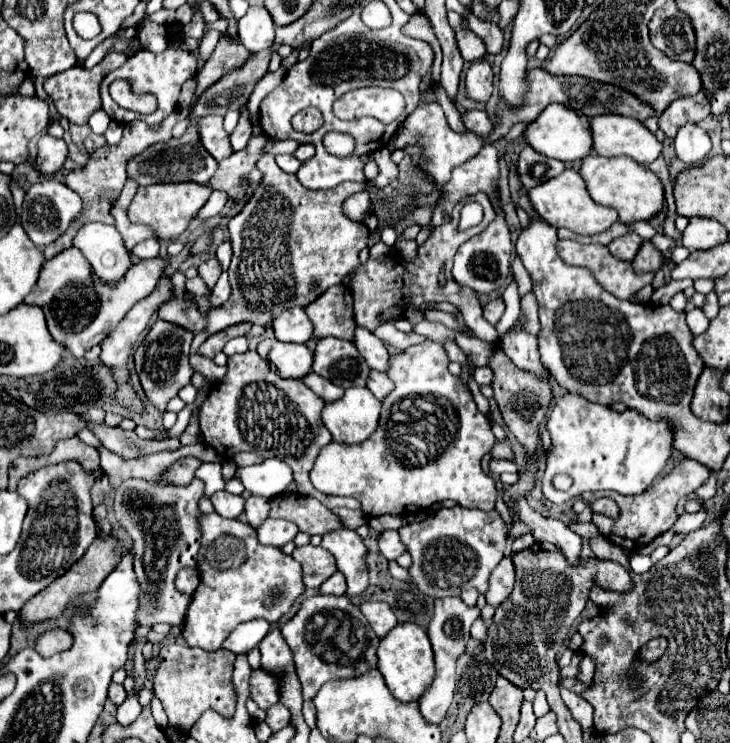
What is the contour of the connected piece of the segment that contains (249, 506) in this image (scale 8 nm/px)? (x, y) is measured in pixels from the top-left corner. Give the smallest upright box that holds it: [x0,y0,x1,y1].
[245,496,269,528]

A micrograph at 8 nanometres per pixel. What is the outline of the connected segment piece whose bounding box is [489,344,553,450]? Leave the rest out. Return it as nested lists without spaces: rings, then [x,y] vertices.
[[[497,344],[495,354],[489,362],[489,368],[493,370],[493,398],[499,404],[499,410],[503,414],[503,420],[507,424],[507,428],[517,436],[517,440],[527,448],[527,450],[535,450],[537,448],[537,440],[539,440],[539,426],[545,422],[547,418],[547,410],[551,404],[551,382],[549,378],[541,378],[535,376],[533,372],[521,370],[517,368],[501,350],[501,346]]]

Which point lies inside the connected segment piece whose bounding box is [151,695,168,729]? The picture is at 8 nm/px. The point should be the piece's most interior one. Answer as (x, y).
(158, 712)

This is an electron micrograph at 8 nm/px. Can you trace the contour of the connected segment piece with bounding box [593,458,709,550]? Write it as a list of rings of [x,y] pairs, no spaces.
[[[685,458],[669,476],[661,478],[651,488],[647,488],[647,492],[643,492],[639,496],[621,496],[621,494],[615,494],[615,492],[593,492],[595,498],[609,496],[619,506],[619,516],[615,520],[605,516],[605,514],[593,514],[593,522],[603,532],[603,536],[607,536],[607,540],[611,540],[615,546],[619,546],[623,550],[639,550],[675,524],[677,502],[683,496],[695,492],[701,484],[707,482],[707,478],[709,478],[709,470],[703,464]]]

